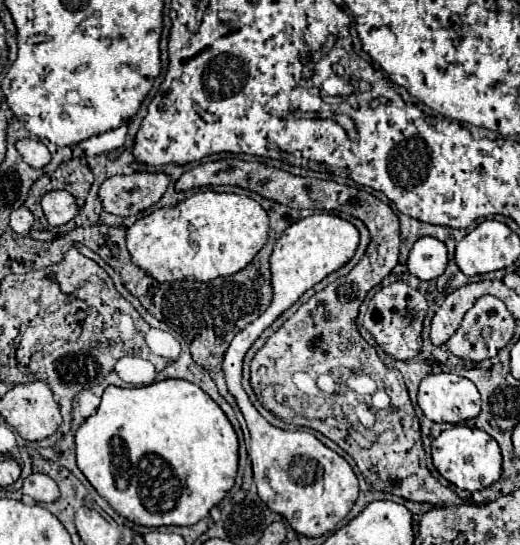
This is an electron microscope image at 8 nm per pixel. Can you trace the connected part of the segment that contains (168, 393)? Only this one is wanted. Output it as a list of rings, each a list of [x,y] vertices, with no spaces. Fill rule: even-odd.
[[[161,380],[149,386],[107,386],[101,404],[75,434],[77,466],[107,504],[123,518],[157,526],[193,526],[215,508],[235,484],[239,440],[223,410],[199,386],[187,380]]]

